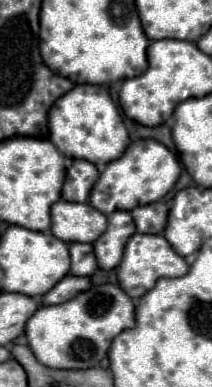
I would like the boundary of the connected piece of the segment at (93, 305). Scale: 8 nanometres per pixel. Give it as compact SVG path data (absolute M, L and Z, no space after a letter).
M112 283L96 285L90 291L84 291L82 295L62 303L62 305L44 305L40 307L28 321L26 321L26 339L30 349L34 351L36 359L44 363L46 367L54 369L90 369L96 367L108 353L112 339L122 333L124 329L134 327L134 303L130 297Z

